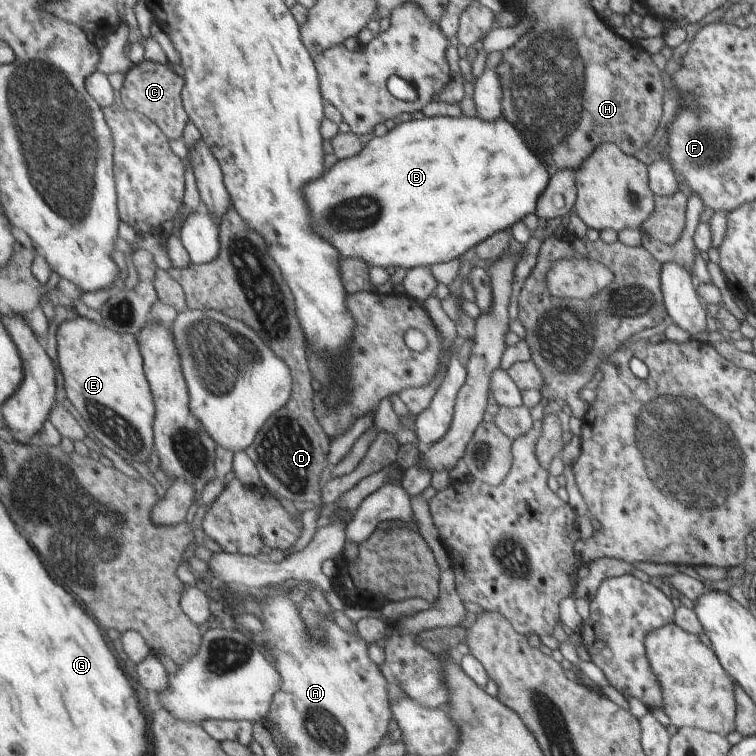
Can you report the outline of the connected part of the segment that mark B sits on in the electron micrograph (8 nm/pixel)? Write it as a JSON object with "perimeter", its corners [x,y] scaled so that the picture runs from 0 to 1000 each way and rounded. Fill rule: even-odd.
{"perimeter":[[[665,153],[648,163],[631,155],[560,155],[533,163],[524,160],[520,171],[503,181],[491,183],[472,204],[444,213],[433,225],[433,230],[425,230],[417,241],[411,241],[411,246],[401,246],[401,262],[406,267],[406,275],[411,278],[411,294],[414,294],[417,310],[422,310],[427,317],[438,320],[443,325],[443,331],[448,331],[448,339],[479,344],[485,354],[500,352],[509,356],[517,352],[517,354],[534,354],[540,358],[548,353],[569,353],[570,349],[607,341],[612,333],[646,312],[675,302],[684,292],[689,292],[696,283],[706,280],[717,251],[726,243],[726,235],[728,233],[712,206],[710,209],[705,206],[700,184],[687,181],[680,167]]]}

